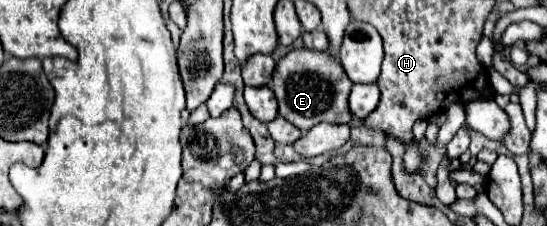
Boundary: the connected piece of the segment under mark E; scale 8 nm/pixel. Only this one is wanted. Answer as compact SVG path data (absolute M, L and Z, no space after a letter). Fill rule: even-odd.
M292 50L286 54L274 70L274 94L278 100L280 114L300 128L302 132L310 130L320 122L328 124L348 124L352 112L348 110L348 94L352 82L346 78L344 68L328 54L320 54L314 50Z

